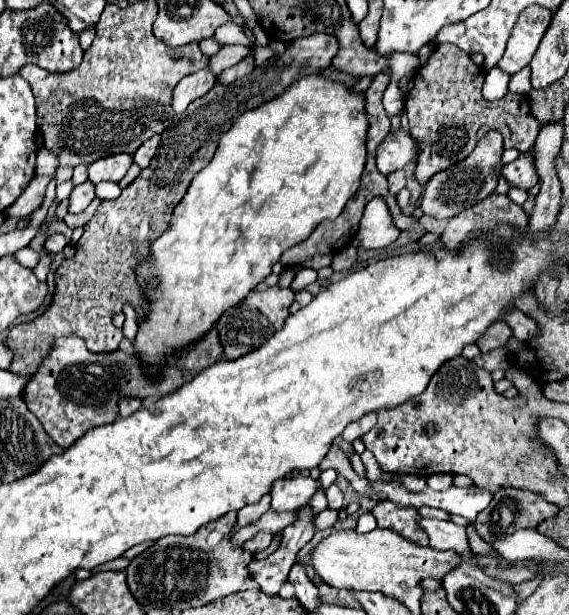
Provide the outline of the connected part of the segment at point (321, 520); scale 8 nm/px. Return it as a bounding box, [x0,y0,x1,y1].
[315,510,337,530]

